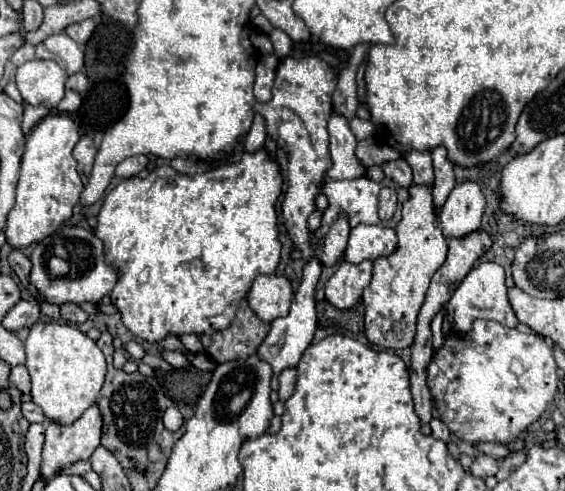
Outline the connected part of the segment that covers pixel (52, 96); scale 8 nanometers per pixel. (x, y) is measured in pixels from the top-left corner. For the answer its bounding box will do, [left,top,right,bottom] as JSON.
[16,60,64,108]

